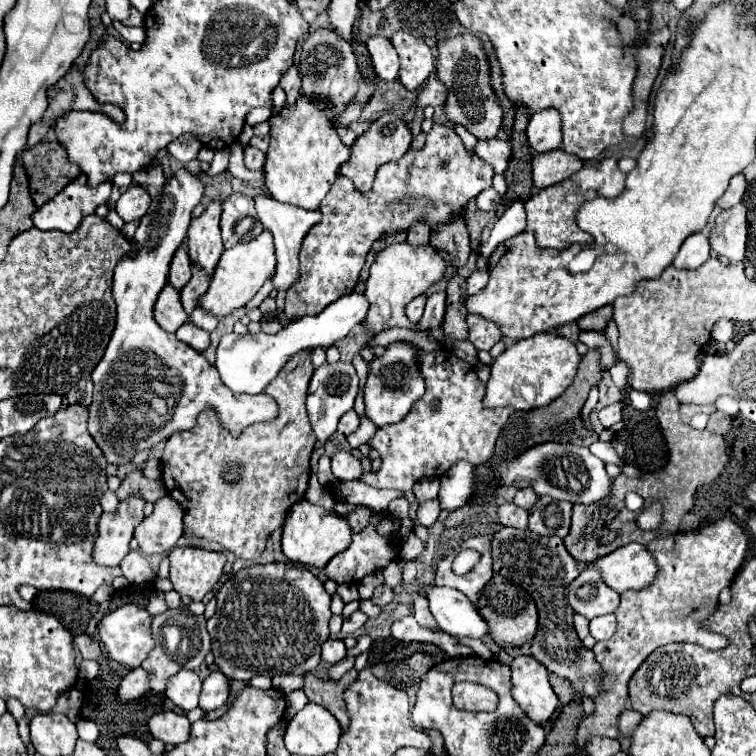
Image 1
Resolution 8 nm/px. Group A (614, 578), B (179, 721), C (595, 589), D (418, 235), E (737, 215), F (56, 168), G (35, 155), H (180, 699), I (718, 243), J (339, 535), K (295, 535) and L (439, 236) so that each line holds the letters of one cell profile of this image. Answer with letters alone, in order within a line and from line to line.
A
B
C
D
E I
F G
H
J K
L

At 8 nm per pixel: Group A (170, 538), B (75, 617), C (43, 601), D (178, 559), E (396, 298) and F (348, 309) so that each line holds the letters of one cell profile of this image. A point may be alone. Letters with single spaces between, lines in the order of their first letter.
A
B C
D
E
F

